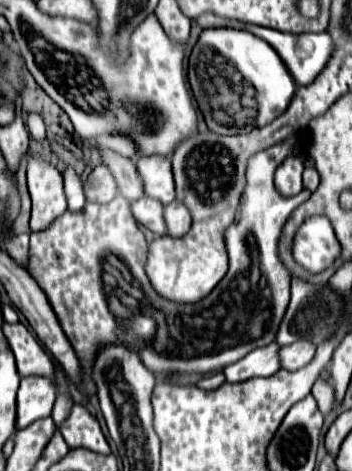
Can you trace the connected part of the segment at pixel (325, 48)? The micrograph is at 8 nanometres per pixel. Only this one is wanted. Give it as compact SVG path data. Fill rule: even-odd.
M240 23L236 29L246 29L270 43L284 61L296 85L312 83L312 79L316 79L316 75L324 69L324 63L328 63L328 55L332 55L332 39L328 39L326 31L290 35L250 23Z

